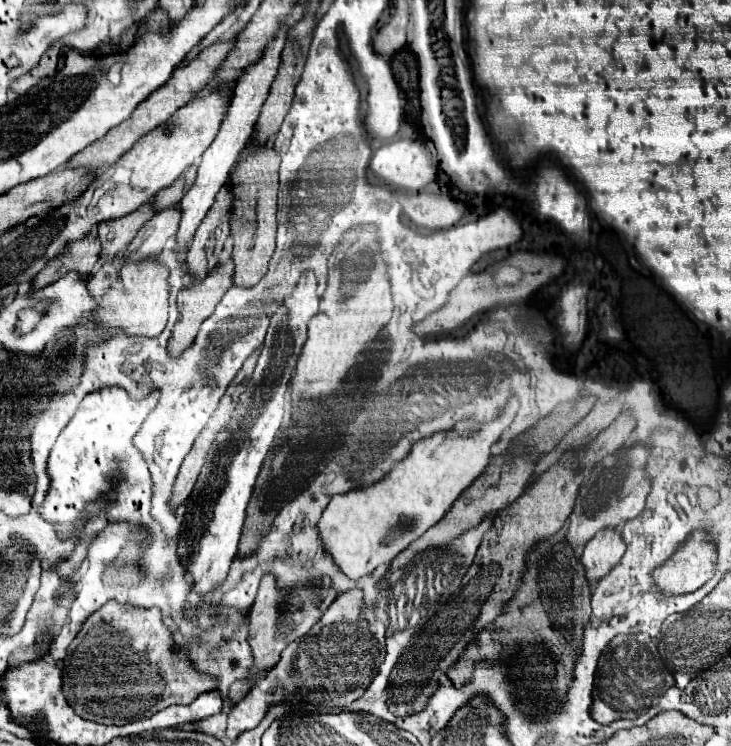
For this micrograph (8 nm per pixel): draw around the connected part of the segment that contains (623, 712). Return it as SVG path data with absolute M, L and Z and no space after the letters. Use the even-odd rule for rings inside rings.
M619 634L599 658L593 688L593 718L601 724L611 724L619 718L637 718L637 706L643 712L673 684L673 674L663 666L657 644L649 634Z

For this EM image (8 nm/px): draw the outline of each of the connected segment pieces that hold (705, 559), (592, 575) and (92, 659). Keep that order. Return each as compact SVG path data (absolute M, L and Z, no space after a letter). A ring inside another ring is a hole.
M695 532L693 538L681 550L677 550L667 564L657 568L655 580L665 596L689 594L701 588L713 576L715 560L715 548L705 544L701 532Z
M613 528L613 532L597 532L597 536L589 540L581 554L587 582L595 584L601 578L605 578L619 564L623 554L625 542L617 528Z
M105 604L97 614L87 618L87 622L71 642L69 654L63 660L63 694L67 698L67 704L77 712L77 716L85 720L119 726L153 716L155 712L171 704L191 704L199 694L215 690L215 680L207 674L195 672L185 658L171 652L171 646L171 632L161 622L157 608L127 610L119 604Z

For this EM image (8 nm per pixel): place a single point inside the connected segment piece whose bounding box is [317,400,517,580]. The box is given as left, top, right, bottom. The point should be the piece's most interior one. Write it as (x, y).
(360, 530)

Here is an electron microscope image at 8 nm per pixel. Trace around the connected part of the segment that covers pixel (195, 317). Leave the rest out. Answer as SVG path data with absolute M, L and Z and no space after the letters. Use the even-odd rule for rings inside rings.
M227 262L225 266L219 266L219 268L215 268L213 272L209 272L209 276L207 276L205 280L195 282L195 284L191 284L189 288L183 288L183 290L179 292L179 296L177 296L177 312L181 314L181 318L175 322L173 336L171 336L169 346L167 346L169 356L177 358L177 356L181 356L181 354L185 352L185 348L191 346L191 342L193 342L193 338L195 338L199 326L201 326L201 322L215 312L215 306L219 304L219 300L223 298L223 294L231 288L231 284L233 284L231 278L233 278L233 264Z

